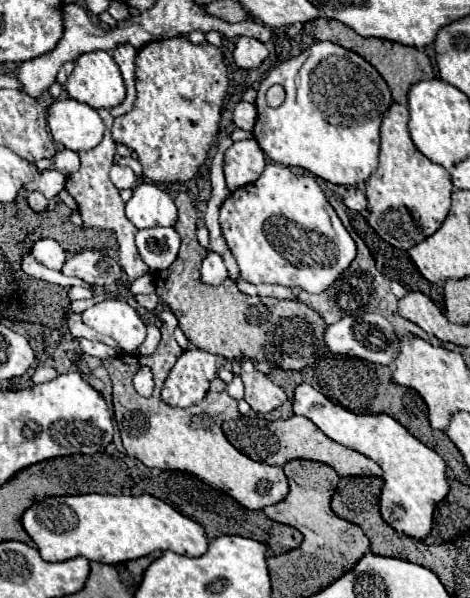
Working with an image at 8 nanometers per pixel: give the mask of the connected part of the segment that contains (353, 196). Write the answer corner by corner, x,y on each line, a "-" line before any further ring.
348,187
346,195
344,195
344,203
352,211
364,211
366,209
366,195
358,187

